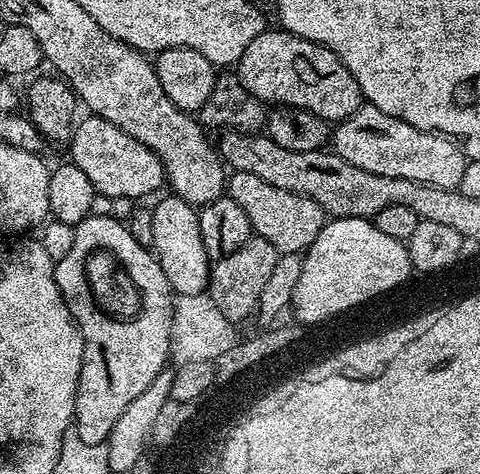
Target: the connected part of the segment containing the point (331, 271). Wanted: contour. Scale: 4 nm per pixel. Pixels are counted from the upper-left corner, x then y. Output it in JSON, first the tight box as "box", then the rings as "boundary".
{"box":[292,218,411,320],"boundary":[[[335,218],[325,223],[324,229],[302,256],[302,272],[298,274],[298,284],[294,286],[292,305],[295,306],[304,320],[328,316],[328,312],[336,312],[336,308],[344,308],[344,304],[356,304],[356,300],[371,301],[371,294],[394,283],[404,271],[410,270],[411,260],[405,241],[390,238],[390,234],[382,234],[371,219]]]}

